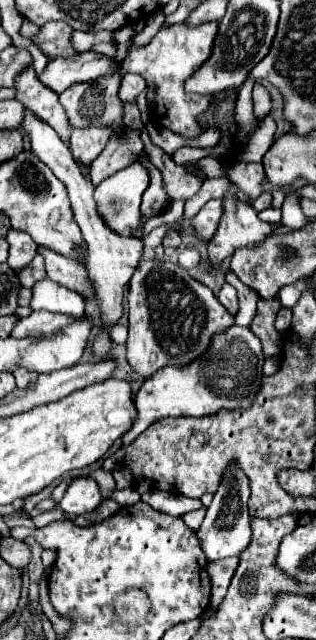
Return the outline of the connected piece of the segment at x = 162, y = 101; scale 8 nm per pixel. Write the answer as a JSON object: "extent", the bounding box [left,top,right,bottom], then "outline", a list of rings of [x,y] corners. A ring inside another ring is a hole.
{"extent":[123,21,219,139],"outline":[[[209,21],[203,25],[189,25],[189,23],[177,23],[161,29],[157,37],[145,47],[129,47],[127,57],[123,61],[123,73],[139,73],[149,87],[155,89],[155,103],[151,111],[151,121],[171,129],[173,133],[179,133],[189,139],[197,139],[205,129],[201,129],[199,117],[209,109],[211,95],[199,95],[199,93],[187,93],[185,81],[193,77],[193,73],[211,57],[213,43],[217,37],[219,23]]]}

